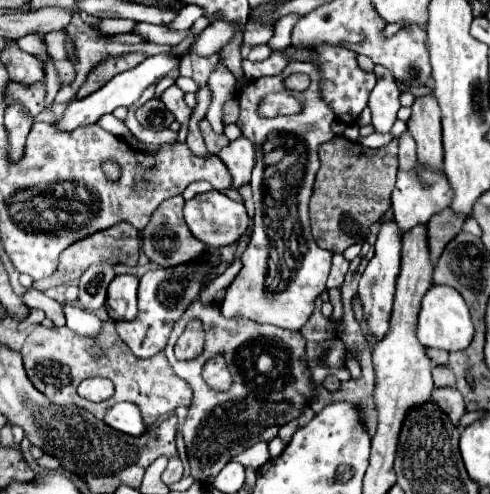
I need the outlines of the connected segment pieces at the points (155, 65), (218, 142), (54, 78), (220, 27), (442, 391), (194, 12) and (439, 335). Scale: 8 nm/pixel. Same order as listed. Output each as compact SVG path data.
M168 52L168 54L158 54L158 56L152 56L152 58L146 58L142 64L138 64L136 68L132 70L126 70L118 76L114 76L106 86L102 86L98 92L90 94L88 98L80 98L80 100L74 100L72 104L68 104L64 116L56 122L56 130L60 132L72 132L80 126L88 126L88 124L96 124L100 116L104 114L110 114L114 112L118 106L132 106L140 94L150 86L154 84L156 80L160 80L162 76L166 76L172 68L176 68L180 64L180 58L176 58L174 52Z
M206 118L200 122L200 130L202 130L204 142L206 142L206 148L208 148L208 152L210 152L210 154L218 154L218 152L220 152L220 148L224 148L224 146L228 146L228 144L230 144L230 140L228 140L224 134L222 134L222 136L214 134L214 130L212 130L212 126L208 124L208 120L206 120Z
M50 62L44 64L44 70L46 70L46 97L44 100L44 105L50 105L54 100L59 91L60 81L58 78L58 73L54 70L54 66Z
M216 22L216 24L210 24L200 36L198 40L190 46L190 52L196 52L200 56L210 56L210 54L216 54L220 52L220 48L232 40L232 36L236 34L236 30L226 24L226 22Z
M434 388L430 398L448 418L452 424L458 424L464 410L464 400L456 388Z
M196 5L183 7L178 16L168 25L172 30L184 31L190 29L192 24L204 15L202 8Z
M432 286L420 308L420 318L418 318L418 340L426 348L438 348L446 352L456 352L456 350L466 350L472 342L474 336L474 326L470 320L468 306L464 304L464 298L448 286Z

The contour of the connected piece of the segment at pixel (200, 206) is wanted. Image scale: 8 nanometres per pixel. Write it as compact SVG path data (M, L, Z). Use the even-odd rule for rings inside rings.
M210 190L210 192L198 194L192 200L188 200L184 206L184 218L186 218L190 232L210 248L224 248L224 246L234 244L246 232L246 228L250 224L244 204L230 200L228 196L224 196L218 190Z

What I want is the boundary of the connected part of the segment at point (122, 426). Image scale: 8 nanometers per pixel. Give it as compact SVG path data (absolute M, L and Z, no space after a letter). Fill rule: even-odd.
M120 402L120 404L114 404L114 408L108 408L104 422L130 436L140 436L144 432L140 410L132 402Z

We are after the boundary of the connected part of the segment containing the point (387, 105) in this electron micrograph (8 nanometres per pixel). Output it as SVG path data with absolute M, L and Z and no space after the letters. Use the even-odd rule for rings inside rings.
M376 66L374 74L378 78L372 94L370 94L370 110L372 110L372 124L376 132L390 132L392 124L396 122L396 112L400 108L400 90L396 78L388 68Z

